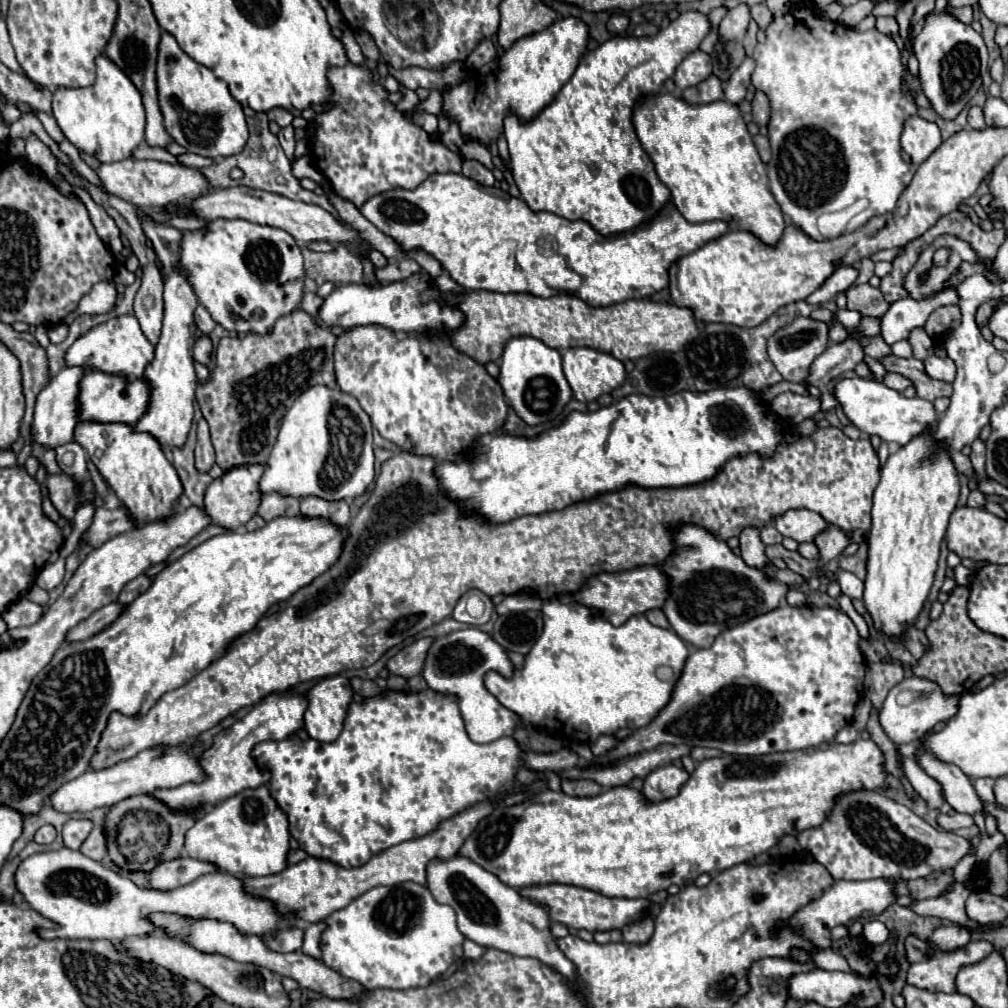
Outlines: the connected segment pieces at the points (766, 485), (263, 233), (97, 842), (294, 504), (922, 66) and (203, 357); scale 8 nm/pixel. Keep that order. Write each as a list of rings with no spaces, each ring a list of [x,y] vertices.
[[[827,427],[817,429],[807,437],[799,437],[795,443],[777,445],[775,453],[767,459],[757,453],[733,457],[713,479],[697,485],[659,489],[627,485],[619,491],[577,501],[559,511],[523,515],[509,523],[489,525],[481,517],[465,517],[453,501],[439,493],[439,483],[433,475],[433,457],[401,451],[383,463],[369,501],[349,523],[349,537],[339,561],[309,587],[283,601],[275,615],[269,615],[267,619],[261,617],[251,633],[247,631],[231,641],[225,653],[207,669],[199,671],[179,689],[165,693],[145,715],[127,717],[113,711],[105,731],[101,733],[89,767],[91,771],[99,771],[123,759],[131,759],[151,747],[183,745],[217,725],[229,713],[235,713],[241,707],[257,705],[271,693],[283,693],[293,685],[337,675],[347,669],[369,667],[387,649],[449,617],[457,605],[457,599],[469,589],[479,589],[489,597],[499,593],[513,595],[519,591],[529,591],[535,597],[551,599],[577,591],[585,579],[601,571],[625,571],[639,565],[661,565],[673,549],[669,531],[671,525],[697,523],[707,527],[719,539],[729,539],[739,537],[743,525],[763,527],[765,523],[771,523],[771,517],[785,513],[787,509],[807,507],[843,531],[869,529],[871,495],[879,483],[879,467],[879,457],[869,437],[853,441],[841,429]]]
[[[213,219],[205,229],[183,231],[179,265],[199,303],[227,331],[267,333],[275,321],[297,311],[305,267],[295,239],[283,229],[243,219]]]
[[[103,825],[93,827],[93,831],[85,839],[85,843],[81,845],[81,853],[103,863],[103,859],[107,857],[107,837],[105,837],[105,827]]]
[[[267,493],[259,505],[259,515],[265,521],[271,521],[279,515],[297,515],[299,513],[299,499],[297,497],[287,497],[281,493]]]
[[[931,11],[925,15],[925,25],[913,41],[919,59],[919,79],[923,93],[929,97],[933,109],[943,119],[953,119],[971,101],[981,87],[981,73],[987,71],[987,47],[983,37],[947,11]]]
[[[201,335],[201,337],[195,339],[195,345],[193,345],[195,361],[199,361],[203,365],[209,365],[211,363],[211,351],[213,351],[213,347],[211,347],[209,335]]]

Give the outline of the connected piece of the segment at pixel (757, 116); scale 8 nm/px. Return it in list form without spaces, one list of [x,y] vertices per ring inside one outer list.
[[[755,91],[755,99],[751,101],[751,115],[753,115],[753,121],[759,125],[759,127],[765,127],[767,121],[769,121],[769,101],[767,101],[767,95],[761,93],[761,91]]]

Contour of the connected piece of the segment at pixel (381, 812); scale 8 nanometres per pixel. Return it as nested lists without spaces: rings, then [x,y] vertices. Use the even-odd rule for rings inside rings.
[[[425,689],[419,693],[405,693],[405,691],[387,691],[387,693],[379,693],[375,697],[367,697],[361,703],[351,701],[347,707],[347,717],[343,723],[343,731],[341,735],[333,741],[333,743],[321,743],[315,739],[307,739],[301,741],[299,737],[289,737],[283,741],[263,741],[257,743],[251,751],[253,759],[257,761],[259,771],[269,771],[271,779],[269,779],[269,791],[271,797],[277,801],[277,807],[287,815],[289,819],[289,835],[293,839],[297,839],[299,847],[309,855],[309,857],[319,857],[325,861],[335,861],[337,865],[343,865],[345,869],[353,869],[359,865],[365,865],[373,855],[389,849],[391,845],[399,845],[403,841],[411,841],[417,837],[425,837],[429,833],[433,833],[437,829],[437,825],[445,819],[451,819],[453,815],[461,813],[463,809],[473,807],[475,803],[493,799],[497,793],[509,791],[515,785],[515,773],[519,767],[527,767],[531,771],[567,771],[577,767],[577,755],[569,749],[561,749],[557,753],[535,753],[535,751],[525,751],[519,747],[519,743],[513,737],[501,737],[493,743],[485,743],[485,745],[477,745],[469,739],[465,725],[463,725],[463,717],[459,713],[459,705],[457,699],[453,695],[443,695],[437,693],[433,689]]]

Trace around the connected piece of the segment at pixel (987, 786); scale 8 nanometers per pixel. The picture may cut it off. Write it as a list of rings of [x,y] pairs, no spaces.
[[[983,777],[983,779],[977,779],[977,781],[975,781],[975,789],[977,789],[979,797],[983,797],[983,801],[995,801],[995,797],[993,797],[993,793],[991,793],[991,785],[993,785],[993,783],[995,783],[995,781],[989,779],[989,777]]]

